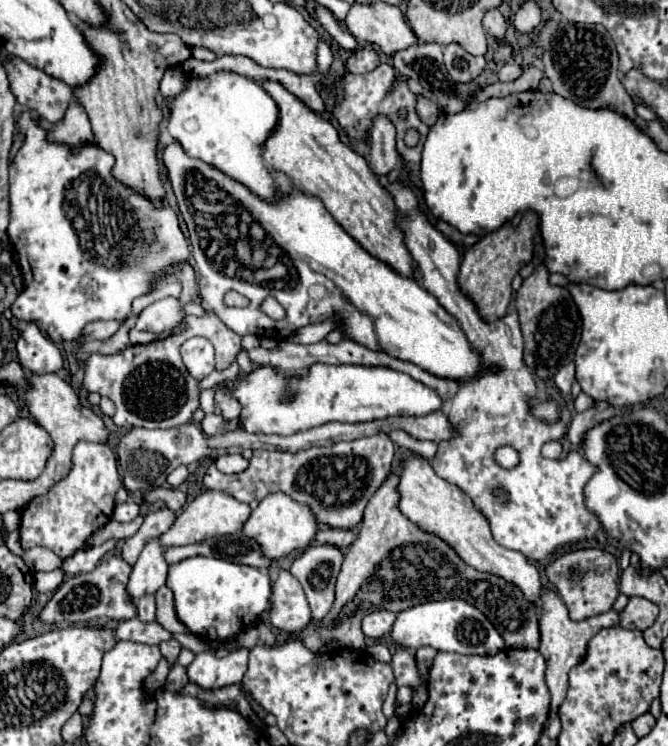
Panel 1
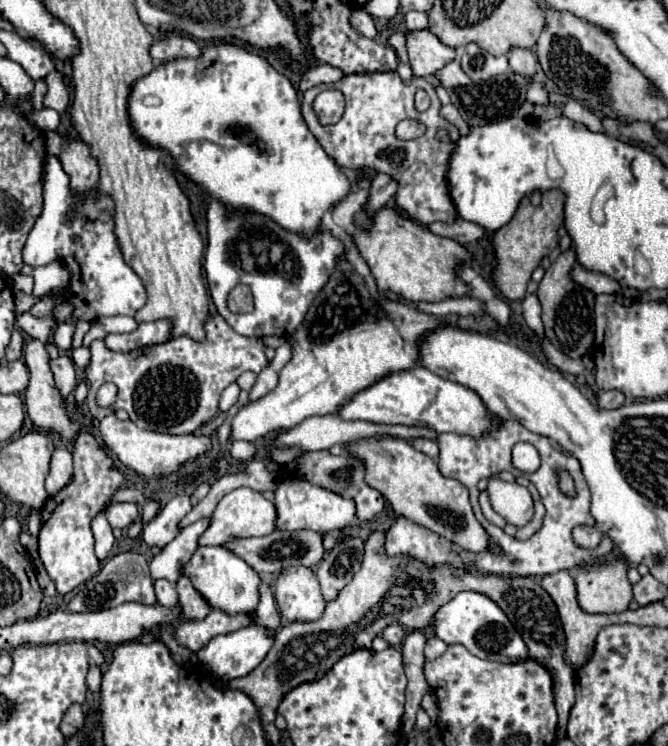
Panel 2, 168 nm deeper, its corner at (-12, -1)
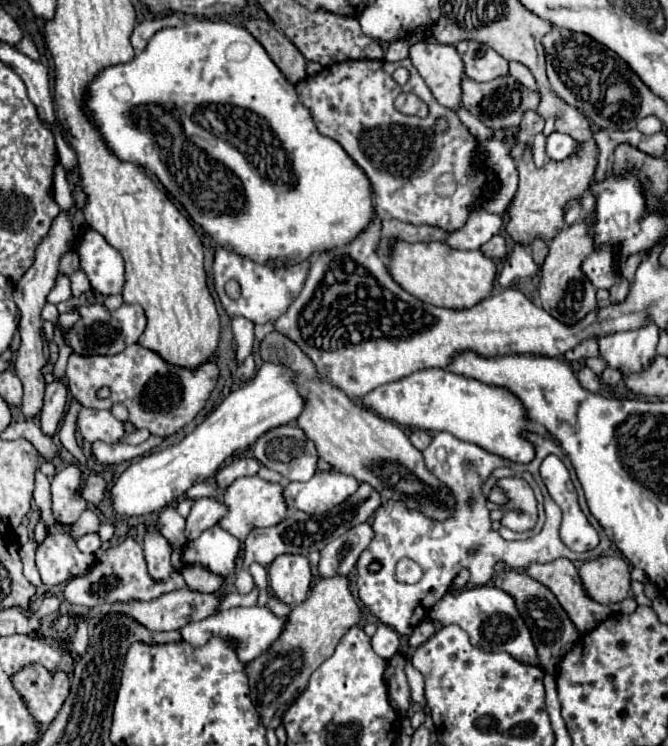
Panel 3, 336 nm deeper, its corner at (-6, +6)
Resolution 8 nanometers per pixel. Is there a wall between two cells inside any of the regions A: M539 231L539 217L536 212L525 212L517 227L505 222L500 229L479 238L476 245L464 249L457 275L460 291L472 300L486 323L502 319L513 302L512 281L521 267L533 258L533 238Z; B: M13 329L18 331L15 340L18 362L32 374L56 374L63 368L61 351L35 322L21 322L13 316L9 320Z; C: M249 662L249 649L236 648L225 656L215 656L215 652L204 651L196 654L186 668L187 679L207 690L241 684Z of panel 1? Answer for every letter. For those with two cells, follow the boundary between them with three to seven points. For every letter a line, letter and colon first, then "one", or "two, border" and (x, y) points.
A: one
B: one
C: one

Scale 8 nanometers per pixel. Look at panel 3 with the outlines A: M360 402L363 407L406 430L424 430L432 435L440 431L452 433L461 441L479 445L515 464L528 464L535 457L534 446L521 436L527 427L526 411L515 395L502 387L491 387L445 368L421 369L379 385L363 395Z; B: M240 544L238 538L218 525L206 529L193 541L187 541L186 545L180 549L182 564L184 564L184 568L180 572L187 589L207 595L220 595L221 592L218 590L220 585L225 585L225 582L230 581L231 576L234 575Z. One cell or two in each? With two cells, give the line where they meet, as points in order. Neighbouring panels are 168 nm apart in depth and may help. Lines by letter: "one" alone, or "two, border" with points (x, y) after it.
A: one
B: two, border (184, 566), (199, 564), (225, 581)

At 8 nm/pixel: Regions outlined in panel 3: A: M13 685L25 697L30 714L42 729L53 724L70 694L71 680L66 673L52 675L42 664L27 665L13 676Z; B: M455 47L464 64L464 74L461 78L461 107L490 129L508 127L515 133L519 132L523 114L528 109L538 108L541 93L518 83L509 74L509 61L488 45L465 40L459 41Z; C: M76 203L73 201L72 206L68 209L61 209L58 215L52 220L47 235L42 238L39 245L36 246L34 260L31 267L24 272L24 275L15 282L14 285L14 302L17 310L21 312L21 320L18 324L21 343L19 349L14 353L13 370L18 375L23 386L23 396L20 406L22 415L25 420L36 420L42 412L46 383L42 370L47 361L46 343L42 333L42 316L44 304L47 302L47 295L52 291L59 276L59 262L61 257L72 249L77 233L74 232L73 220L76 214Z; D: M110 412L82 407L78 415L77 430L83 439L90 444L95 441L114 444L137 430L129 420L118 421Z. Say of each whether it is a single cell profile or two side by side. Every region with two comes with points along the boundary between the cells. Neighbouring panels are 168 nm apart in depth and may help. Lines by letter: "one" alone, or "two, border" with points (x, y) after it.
A: one
B: two, border (464, 74), (478, 81), (486, 81), (498, 75), (508, 74)
C: one
D: one

